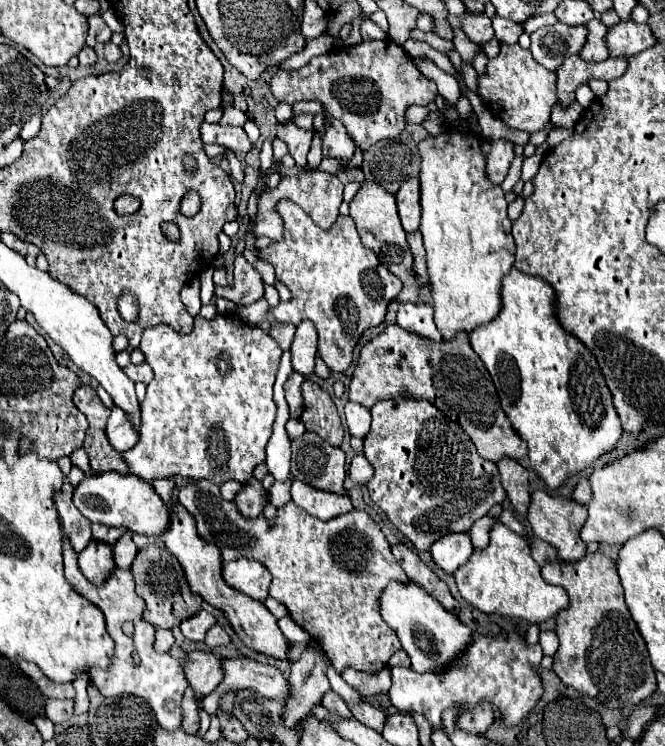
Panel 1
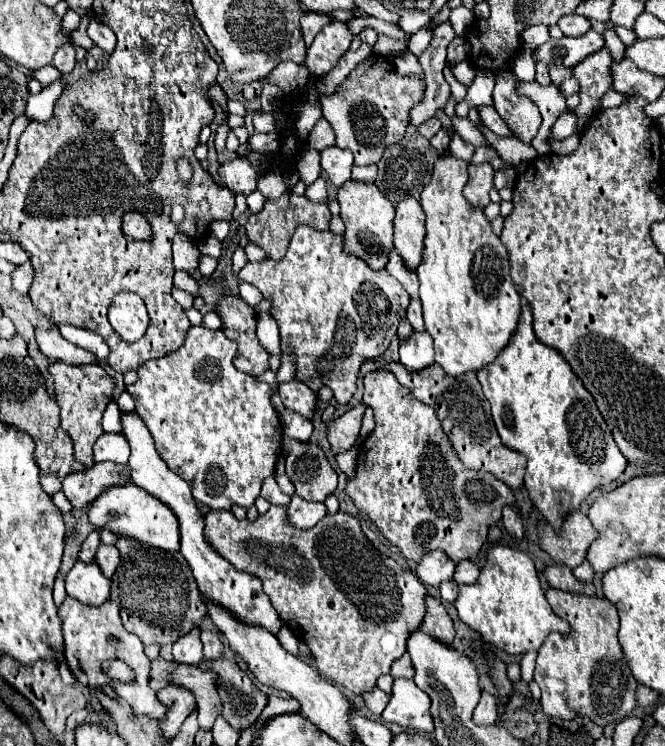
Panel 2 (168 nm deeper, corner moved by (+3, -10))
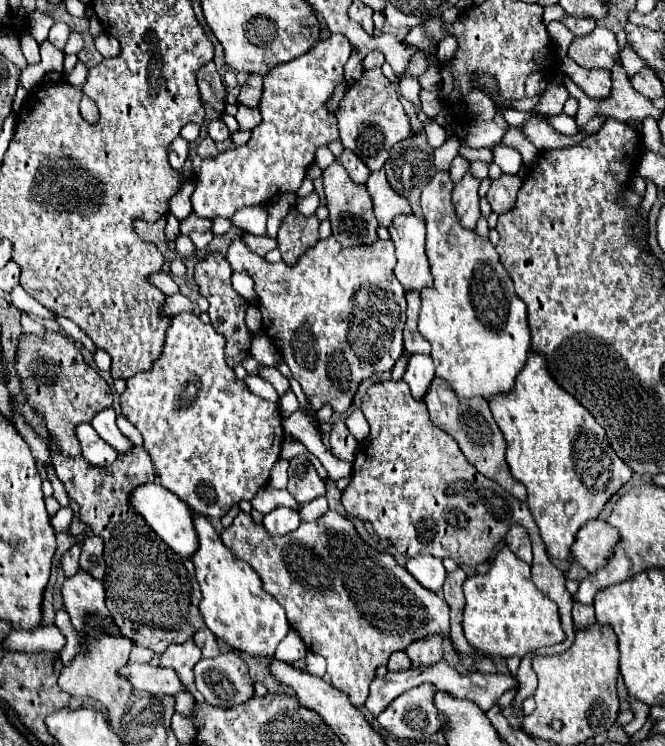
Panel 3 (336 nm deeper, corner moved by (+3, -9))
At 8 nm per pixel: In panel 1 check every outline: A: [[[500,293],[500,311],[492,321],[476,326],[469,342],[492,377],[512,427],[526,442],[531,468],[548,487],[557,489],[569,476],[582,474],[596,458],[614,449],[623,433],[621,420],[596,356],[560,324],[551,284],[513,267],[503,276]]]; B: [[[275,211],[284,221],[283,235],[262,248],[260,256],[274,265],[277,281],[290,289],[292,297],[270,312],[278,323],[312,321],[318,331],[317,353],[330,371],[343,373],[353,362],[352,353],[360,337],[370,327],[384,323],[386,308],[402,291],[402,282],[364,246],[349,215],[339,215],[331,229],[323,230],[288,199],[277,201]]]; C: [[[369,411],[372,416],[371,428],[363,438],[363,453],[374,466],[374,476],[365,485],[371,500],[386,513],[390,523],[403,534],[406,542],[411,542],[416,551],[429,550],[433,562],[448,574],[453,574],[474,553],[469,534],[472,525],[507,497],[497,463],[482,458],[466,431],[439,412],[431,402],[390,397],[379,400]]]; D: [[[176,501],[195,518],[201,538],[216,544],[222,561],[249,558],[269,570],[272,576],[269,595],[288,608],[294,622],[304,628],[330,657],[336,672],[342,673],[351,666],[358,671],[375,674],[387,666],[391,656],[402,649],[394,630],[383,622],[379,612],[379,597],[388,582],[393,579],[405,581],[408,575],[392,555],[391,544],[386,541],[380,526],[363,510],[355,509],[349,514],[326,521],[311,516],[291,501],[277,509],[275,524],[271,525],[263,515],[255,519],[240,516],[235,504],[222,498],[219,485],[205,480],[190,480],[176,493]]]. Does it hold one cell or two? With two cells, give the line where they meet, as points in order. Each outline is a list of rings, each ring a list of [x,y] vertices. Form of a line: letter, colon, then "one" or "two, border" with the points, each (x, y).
A: one
B: one
C: two, border (468, 532), (447, 533), (440, 537), (429, 549)
D: one

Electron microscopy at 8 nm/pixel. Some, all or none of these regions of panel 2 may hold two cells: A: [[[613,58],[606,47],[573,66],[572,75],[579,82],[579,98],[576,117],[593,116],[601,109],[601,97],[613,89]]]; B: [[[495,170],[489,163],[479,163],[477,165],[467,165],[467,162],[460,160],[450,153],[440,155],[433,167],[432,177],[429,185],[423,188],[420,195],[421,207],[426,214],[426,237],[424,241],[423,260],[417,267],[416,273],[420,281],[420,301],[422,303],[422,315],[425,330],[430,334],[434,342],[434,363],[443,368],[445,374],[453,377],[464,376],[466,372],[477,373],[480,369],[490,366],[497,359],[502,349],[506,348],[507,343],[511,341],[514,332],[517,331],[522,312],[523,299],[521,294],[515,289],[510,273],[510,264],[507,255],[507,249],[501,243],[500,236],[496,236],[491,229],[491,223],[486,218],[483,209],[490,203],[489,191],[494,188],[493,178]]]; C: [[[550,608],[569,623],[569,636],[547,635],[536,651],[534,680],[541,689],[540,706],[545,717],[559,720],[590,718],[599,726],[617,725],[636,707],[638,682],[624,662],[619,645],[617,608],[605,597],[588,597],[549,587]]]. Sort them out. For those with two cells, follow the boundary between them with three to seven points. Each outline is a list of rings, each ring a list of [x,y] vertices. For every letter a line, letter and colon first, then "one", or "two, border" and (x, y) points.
A: one
B: two, border (468, 165), (468, 177), (461, 193), (473, 207), (482, 209)
C: one

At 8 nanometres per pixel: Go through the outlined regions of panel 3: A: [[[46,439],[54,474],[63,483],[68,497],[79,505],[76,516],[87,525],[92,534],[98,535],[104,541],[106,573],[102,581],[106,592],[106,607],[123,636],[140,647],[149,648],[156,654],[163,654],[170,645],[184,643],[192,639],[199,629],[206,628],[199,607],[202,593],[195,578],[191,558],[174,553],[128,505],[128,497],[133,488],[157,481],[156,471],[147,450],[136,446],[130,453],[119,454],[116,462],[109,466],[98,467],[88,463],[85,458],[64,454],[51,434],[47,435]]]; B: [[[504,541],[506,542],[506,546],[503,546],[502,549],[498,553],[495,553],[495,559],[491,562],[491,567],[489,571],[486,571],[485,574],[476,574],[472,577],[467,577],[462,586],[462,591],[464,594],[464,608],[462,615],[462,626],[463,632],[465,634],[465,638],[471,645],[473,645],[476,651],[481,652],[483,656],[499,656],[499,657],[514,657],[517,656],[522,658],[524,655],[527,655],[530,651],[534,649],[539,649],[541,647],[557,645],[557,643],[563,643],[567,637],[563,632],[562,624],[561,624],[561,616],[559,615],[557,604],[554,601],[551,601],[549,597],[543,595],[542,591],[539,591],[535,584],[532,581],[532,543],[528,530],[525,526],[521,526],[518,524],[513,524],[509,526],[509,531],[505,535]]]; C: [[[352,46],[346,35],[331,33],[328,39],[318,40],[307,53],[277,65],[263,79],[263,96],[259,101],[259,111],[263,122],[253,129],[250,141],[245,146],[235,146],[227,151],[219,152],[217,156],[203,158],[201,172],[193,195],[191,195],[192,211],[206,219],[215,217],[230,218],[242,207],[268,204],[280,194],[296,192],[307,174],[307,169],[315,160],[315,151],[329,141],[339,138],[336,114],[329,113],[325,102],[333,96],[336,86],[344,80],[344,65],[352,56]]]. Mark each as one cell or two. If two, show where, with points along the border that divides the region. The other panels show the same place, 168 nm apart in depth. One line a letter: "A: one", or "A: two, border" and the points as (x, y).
A: one
B: two, border (505, 546), (518, 556), (530, 565)
C: one

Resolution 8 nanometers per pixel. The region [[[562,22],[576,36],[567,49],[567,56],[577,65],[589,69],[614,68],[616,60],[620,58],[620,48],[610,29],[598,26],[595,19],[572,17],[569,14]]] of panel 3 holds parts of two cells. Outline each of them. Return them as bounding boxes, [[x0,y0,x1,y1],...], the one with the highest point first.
[[562,14,598,37],[567,26,620,70]]

